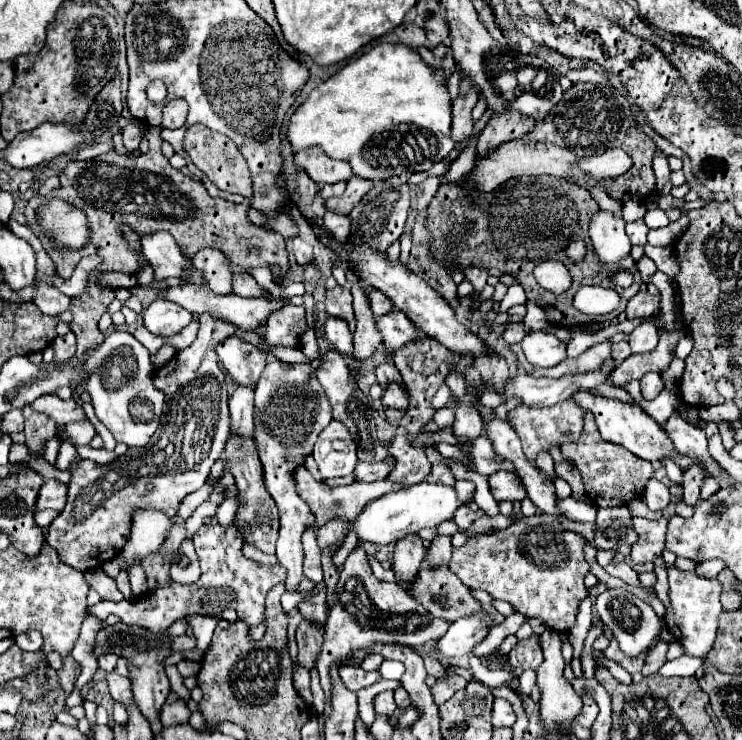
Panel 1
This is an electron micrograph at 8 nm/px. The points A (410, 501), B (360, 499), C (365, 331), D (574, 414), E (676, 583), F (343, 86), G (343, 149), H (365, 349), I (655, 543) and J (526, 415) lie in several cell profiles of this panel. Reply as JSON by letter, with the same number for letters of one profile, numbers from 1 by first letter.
{"A":1,"B":2,"C":3,"D":4,"E":5,"F":6,"G":6,"H":3,"I":7,"J":4}

